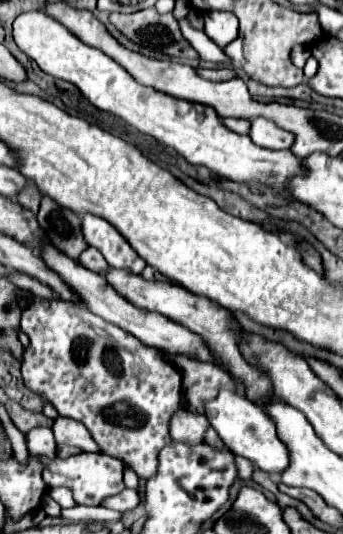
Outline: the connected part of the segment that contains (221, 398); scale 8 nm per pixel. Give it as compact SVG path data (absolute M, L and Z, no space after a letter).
M219 390L219 394L213 400L205 402L205 416L211 424L211 428L219 434L219 438L225 442L225 446L239 454L249 458L257 468L261 468L267 474L281 474L285 466L289 464L287 448L275 434L275 424L269 420L269 416L251 400L239 396L233 390Z

